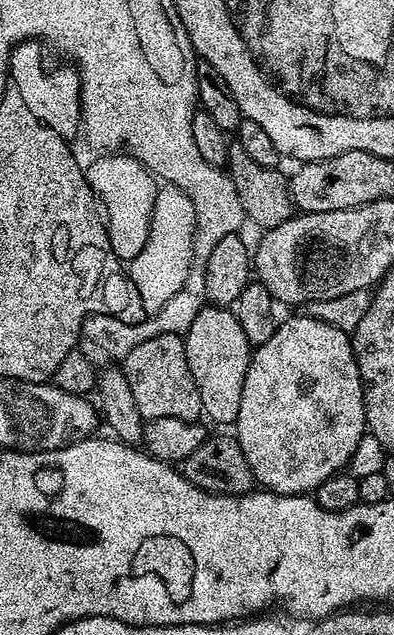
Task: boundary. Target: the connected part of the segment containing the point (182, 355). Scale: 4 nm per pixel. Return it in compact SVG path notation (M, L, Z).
M160 334L135 344L123 360L127 384L131 386L131 396L135 396L135 408L141 417L174 418L184 422L197 422L203 411L199 400L199 388L195 388L195 376L187 364L185 339L179 334Z

